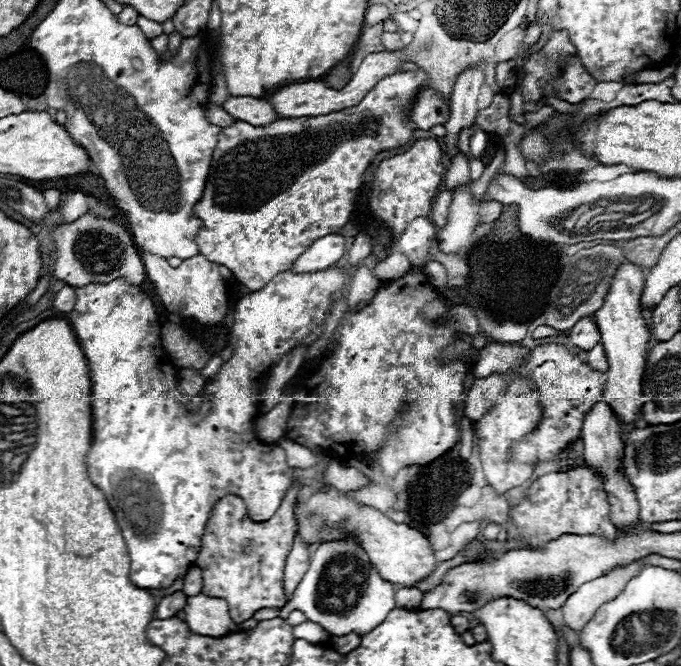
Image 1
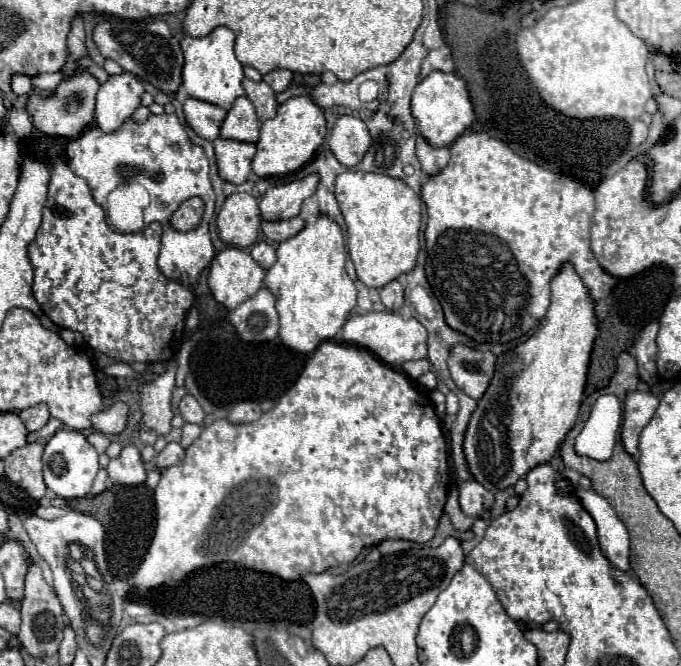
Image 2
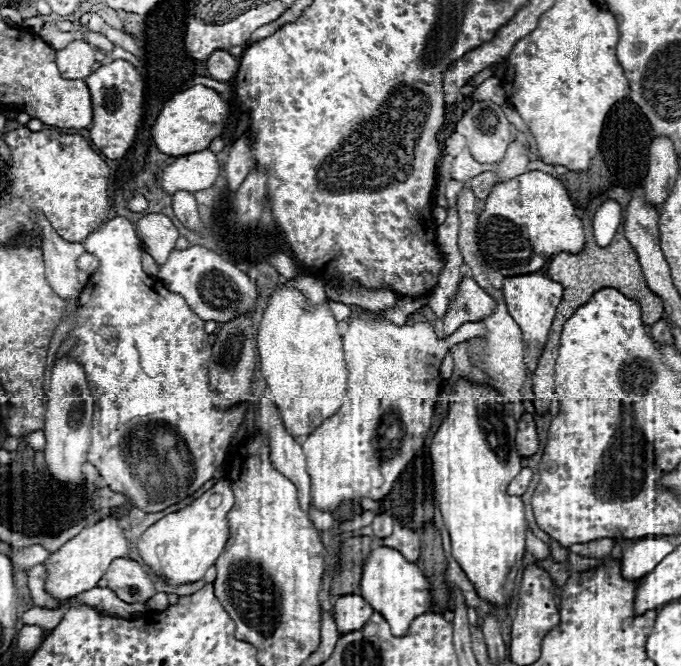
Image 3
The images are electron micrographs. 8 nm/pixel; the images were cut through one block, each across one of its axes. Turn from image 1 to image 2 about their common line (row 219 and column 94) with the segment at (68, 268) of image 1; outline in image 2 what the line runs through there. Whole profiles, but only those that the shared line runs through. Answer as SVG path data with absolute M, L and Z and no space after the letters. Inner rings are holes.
M88 72L76 74L70 80L64 80L52 94L48 96L32 96L28 100L28 112L32 116L32 124L36 130L50 134L50 136L66 136L66 138L76 138L86 124L94 120L94 102L96 102L96 92L98 92L98 82L94 76Z

